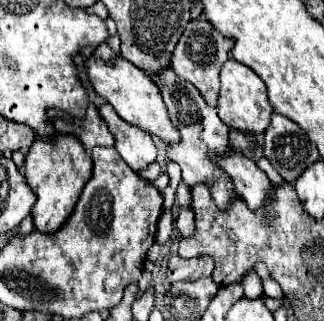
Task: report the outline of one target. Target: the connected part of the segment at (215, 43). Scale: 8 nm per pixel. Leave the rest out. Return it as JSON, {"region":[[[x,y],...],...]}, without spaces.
{"region":[[[196,19],[196,21],[190,21],[186,25],[182,37],[178,39],[178,43],[172,51],[170,61],[172,61],[172,67],[176,69],[176,73],[180,73],[182,79],[190,81],[200,91],[200,95],[204,97],[204,101],[210,107],[216,107],[218,91],[220,91],[218,75],[220,75],[222,65],[230,59],[230,55],[228,55],[230,49],[232,49],[230,39],[224,39],[222,35],[216,35],[216,31],[212,31],[212,27],[208,27],[208,23],[204,23],[204,19]]]}

